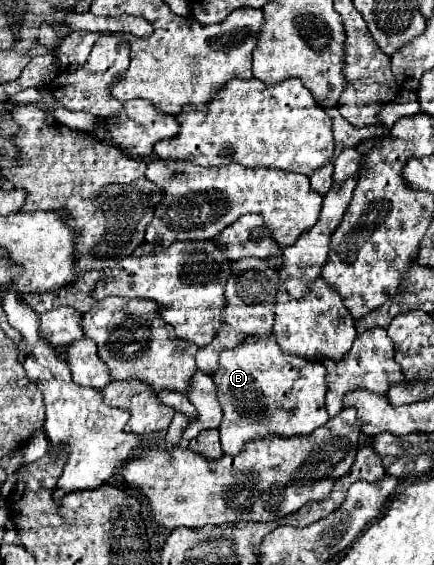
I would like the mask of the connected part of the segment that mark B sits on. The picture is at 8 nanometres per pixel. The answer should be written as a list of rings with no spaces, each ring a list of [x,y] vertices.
[[[251,337],[235,349],[223,349],[219,367],[211,377],[217,385],[217,401],[223,409],[219,433],[221,447],[227,455],[237,455],[243,443],[257,435],[309,435],[329,419],[325,409],[325,367],[307,357],[283,353],[275,337]]]

